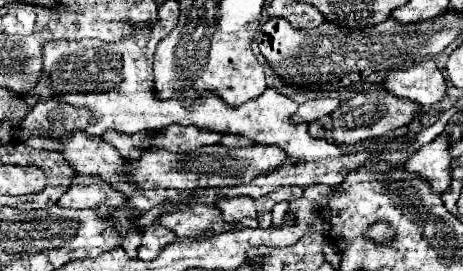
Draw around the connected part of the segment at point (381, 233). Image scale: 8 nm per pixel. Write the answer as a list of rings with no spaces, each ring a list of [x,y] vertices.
[[[373,224],[373,228],[369,228],[367,236],[373,240],[379,240],[379,242],[389,242],[393,238],[393,230],[387,224]]]

